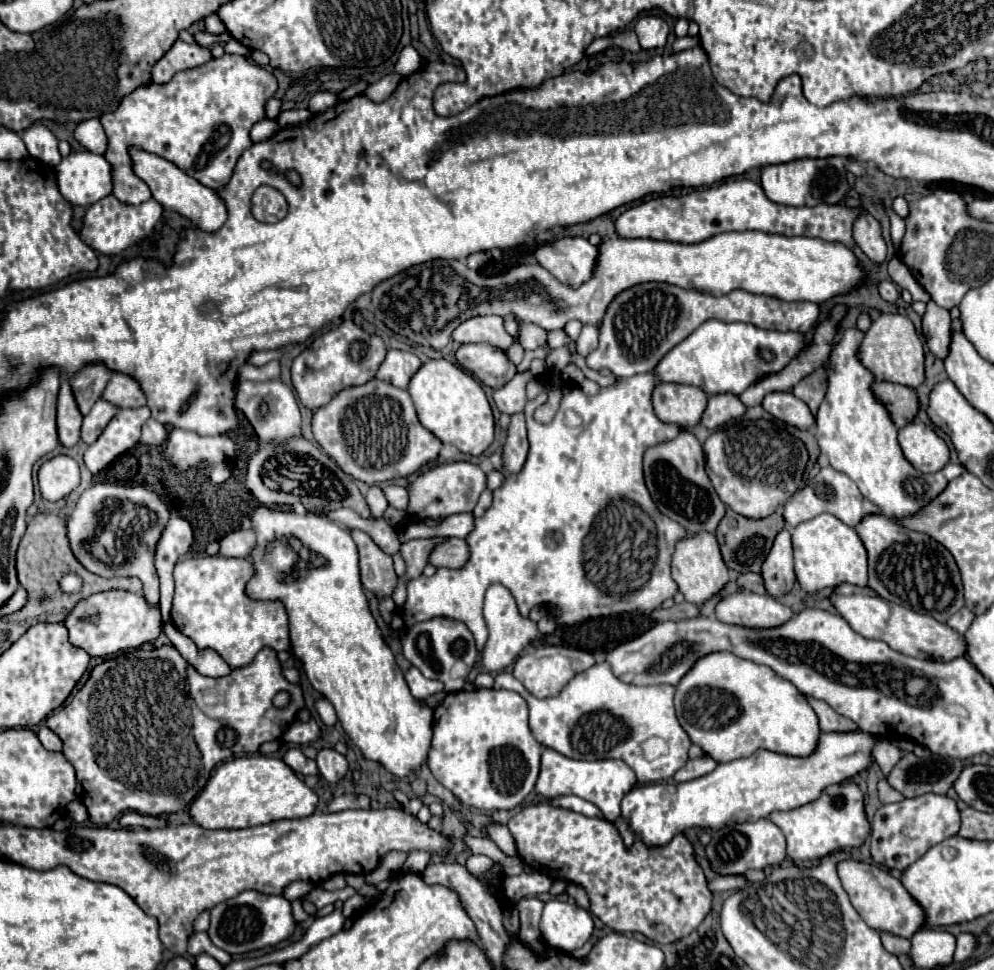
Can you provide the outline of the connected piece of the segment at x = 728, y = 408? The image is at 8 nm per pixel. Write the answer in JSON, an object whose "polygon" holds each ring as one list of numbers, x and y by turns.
{"polygon":[[711,395,701,417,701,425,705,425,707,429,717,429,717,425,741,417,745,409,747,407,739,401,737,395]]}

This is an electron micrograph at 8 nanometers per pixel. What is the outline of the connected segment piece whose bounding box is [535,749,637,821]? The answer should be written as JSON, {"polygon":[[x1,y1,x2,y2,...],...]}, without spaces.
{"polygon":[[545,749,541,755,541,771,535,783,535,793,543,797,559,797,559,795,577,795,585,801,595,803,607,821,615,821,619,817,619,803,637,785,635,773,619,759,605,761,577,761,569,759,555,749]]}

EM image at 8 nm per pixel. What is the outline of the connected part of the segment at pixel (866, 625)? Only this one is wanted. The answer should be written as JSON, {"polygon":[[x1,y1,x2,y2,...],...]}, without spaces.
{"polygon":[[837,585,831,593,831,603,837,609,837,613,855,629,859,635,867,639,879,639,891,645,891,649,899,653,907,653,911,657,925,657,925,659,941,659,949,661,955,657,961,657,965,653,965,641,959,633,955,633,949,625,935,621,929,615,915,613,911,609,905,609,901,605,895,605,891,601,881,599,873,589,859,587,859,585]]}

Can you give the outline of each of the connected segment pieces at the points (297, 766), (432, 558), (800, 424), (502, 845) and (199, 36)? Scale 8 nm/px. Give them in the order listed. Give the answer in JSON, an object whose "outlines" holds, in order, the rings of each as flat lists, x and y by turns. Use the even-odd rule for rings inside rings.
{"outlines":[[[299,747,289,749,289,751,283,755,283,761,285,761,293,771,297,771,297,773,301,773,301,775,315,775,315,773,317,773,315,761,309,759,309,757,305,757]],[[445,539,443,543,437,543,429,553,429,563,435,567,449,567,459,569,465,565,469,557,467,543,463,539]],[[791,391,769,393,761,405,775,419,779,419,787,425,793,425,797,429,811,429,815,425,815,419,813,419,809,407,801,399,797,399]],[[495,825,495,827,489,827,489,833,491,833,491,839,495,839,497,847,507,853,507,855,517,855,517,847,515,847,515,841,509,833,509,829,505,825]],[[199,31,199,33,193,35,193,39,195,39,195,43,199,43,199,45,203,45,203,47,211,47,211,45,215,45,215,43,225,43,225,41,229,39,229,33,209,35,209,33,205,33,205,31]]]}

